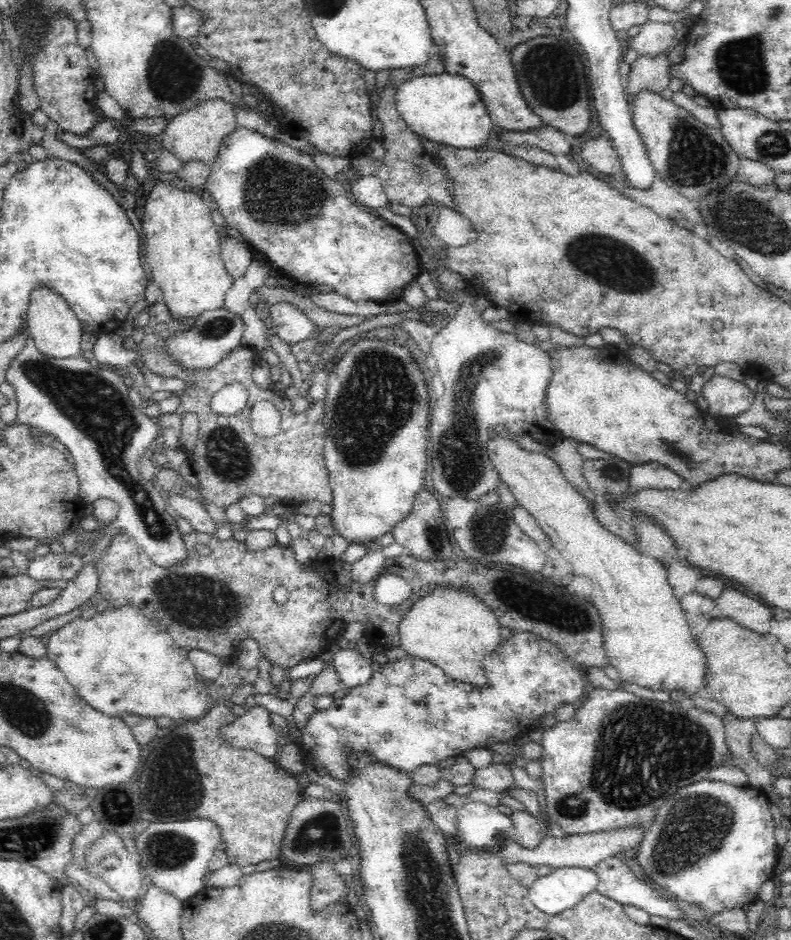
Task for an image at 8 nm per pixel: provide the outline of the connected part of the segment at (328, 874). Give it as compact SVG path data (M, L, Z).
M316 863L311 868L312 886L310 908L320 912L330 904L347 900L349 889L344 885L342 877L334 870L334 863Z

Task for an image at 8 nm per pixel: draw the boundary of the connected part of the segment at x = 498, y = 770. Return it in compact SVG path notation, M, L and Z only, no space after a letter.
M498 758L491 764L482 768L476 768L470 781L473 789L490 790L505 794L510 786L514 785L512 773L502 759Z

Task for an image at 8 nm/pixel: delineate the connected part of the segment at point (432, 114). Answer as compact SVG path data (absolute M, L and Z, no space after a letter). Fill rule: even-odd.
M450 73L412 78L397 89L395 106L406 125L422 139L452 148L480 148L494 141L493 123L470 80Z

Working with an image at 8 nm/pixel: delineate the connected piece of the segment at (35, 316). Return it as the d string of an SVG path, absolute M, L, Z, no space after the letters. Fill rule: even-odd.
M48 287L34 289L27 308L27 331L37 350L50 358L70 359L81 355L81 324L62 296Z

